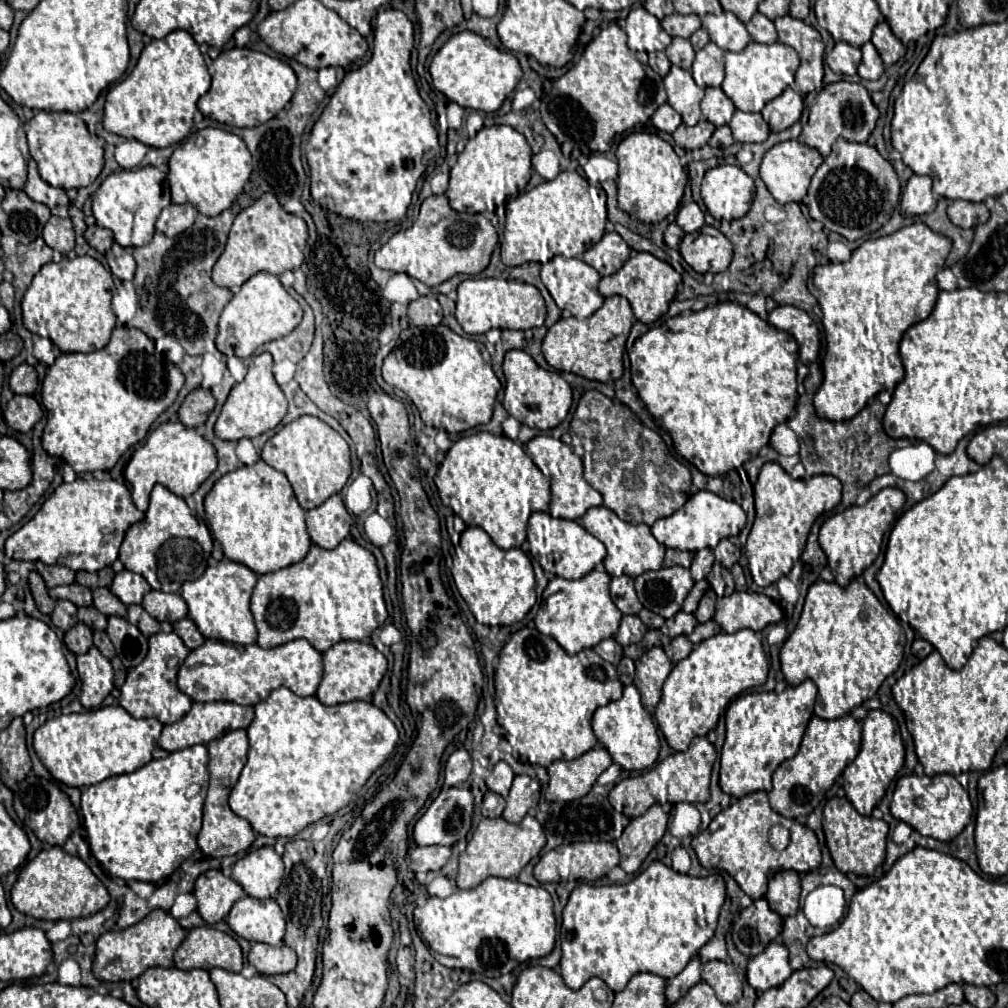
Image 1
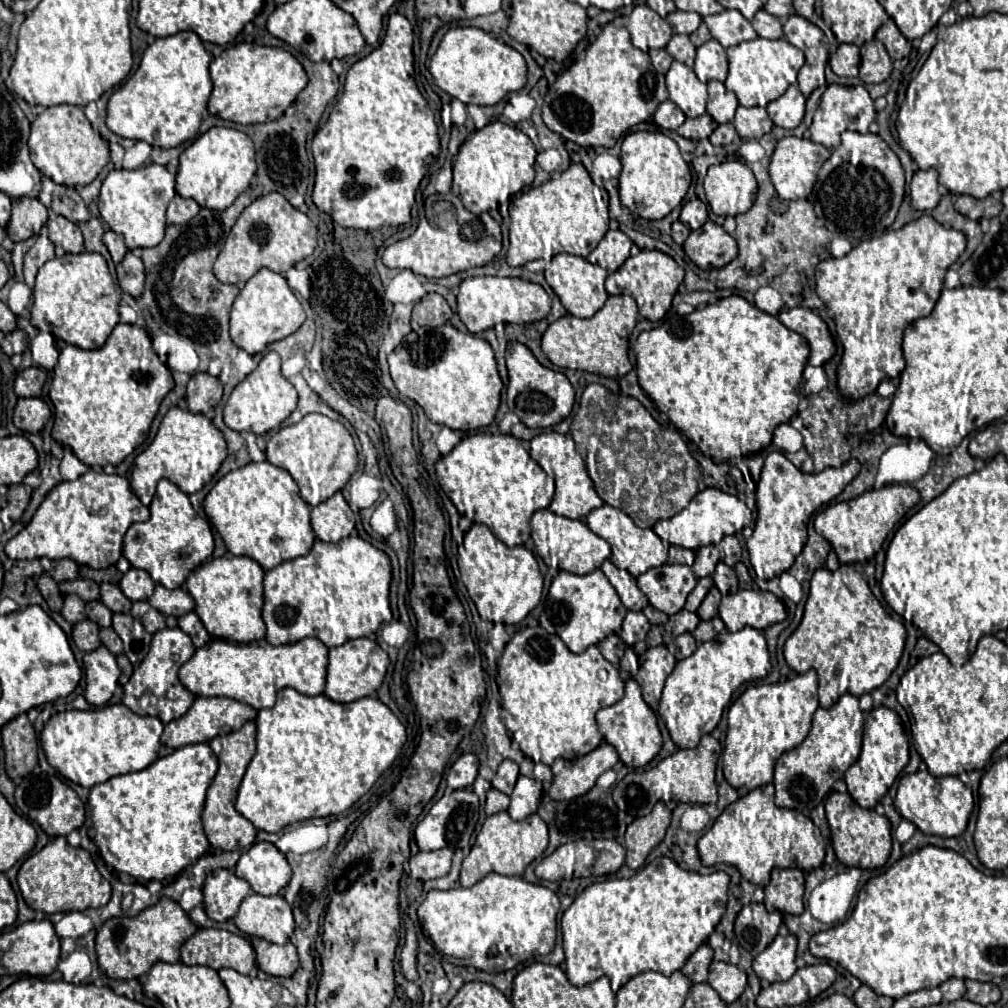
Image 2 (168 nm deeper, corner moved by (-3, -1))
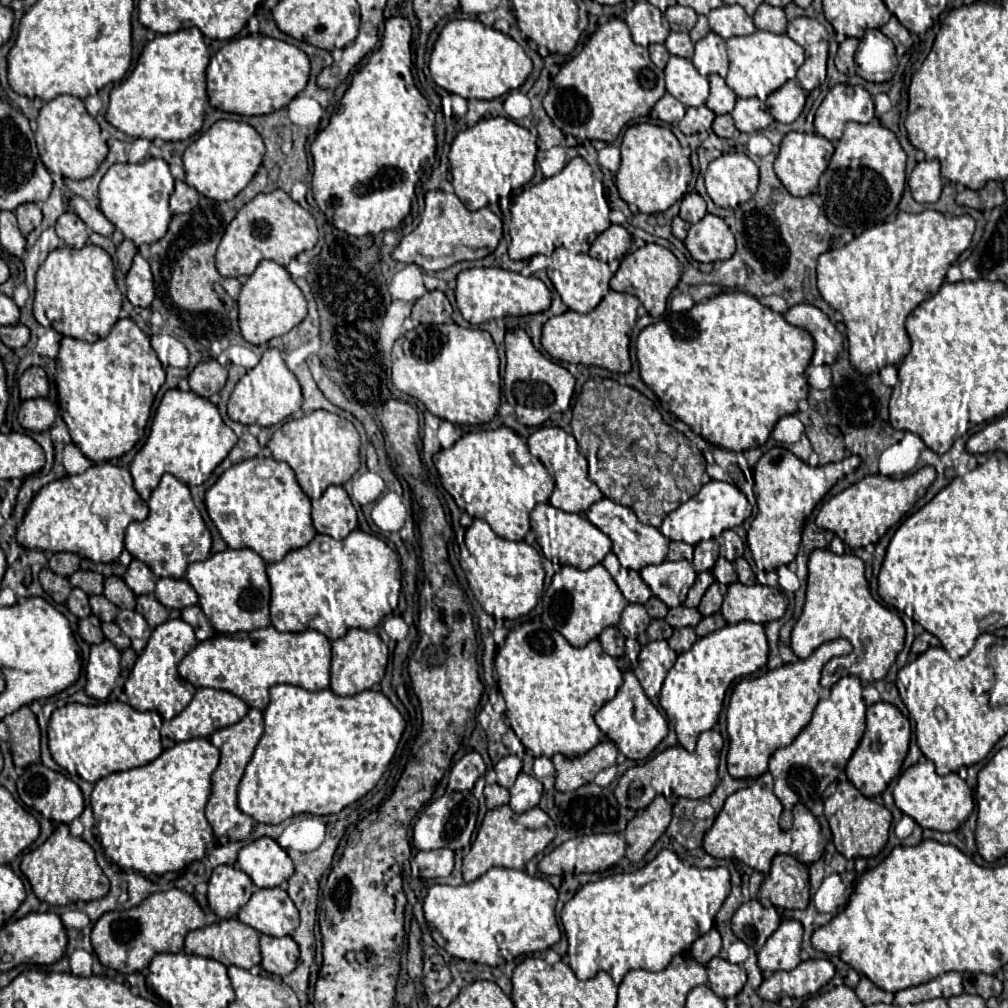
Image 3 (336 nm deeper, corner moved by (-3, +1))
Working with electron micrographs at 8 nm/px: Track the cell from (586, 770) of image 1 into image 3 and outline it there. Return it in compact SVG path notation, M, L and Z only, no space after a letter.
M601 740L595 748L591 748L585 756L567 758L563 754L555 754L553 766L557 770L555 790L559 792L573 792L575 788L581 788L583 784L593 782L595 774L613 766L617 760L619 750L611 740Z

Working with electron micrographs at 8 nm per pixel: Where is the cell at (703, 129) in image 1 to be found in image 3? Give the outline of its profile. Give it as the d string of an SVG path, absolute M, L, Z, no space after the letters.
M699 106L699 108L687 108L685 118L679 122L679 130L683 134L697 134L703 130L711 130L715 114L707 108L707 106Z

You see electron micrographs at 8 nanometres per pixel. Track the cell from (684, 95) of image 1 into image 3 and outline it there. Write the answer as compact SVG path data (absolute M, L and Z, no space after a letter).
M671 56L665 66L665 86L685 108L703 106L709 96L709 80L701 76L691 60Z

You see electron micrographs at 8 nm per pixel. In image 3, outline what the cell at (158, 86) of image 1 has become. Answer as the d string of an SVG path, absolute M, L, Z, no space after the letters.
M199 28L157 36L141 52L135 70L111 90L107 122L127 136L147 138L151 142L157 138L165 142L191 138L203 126L203 104L207 102L207 64L209 52Z

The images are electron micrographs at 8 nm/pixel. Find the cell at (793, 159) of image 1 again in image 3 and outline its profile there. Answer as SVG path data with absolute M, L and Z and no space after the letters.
M789 132L779 146L779 154L775 160L775 174L787 188L791 196L809 196L819 182L819 176L825 172L831 156L833 156L833 144L815 134L805 134L805 132Z

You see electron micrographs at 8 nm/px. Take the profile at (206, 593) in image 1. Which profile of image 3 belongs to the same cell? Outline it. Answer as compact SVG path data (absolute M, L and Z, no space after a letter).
M223 550L207 560L195 562L187 568L185 580L199 596L199 606L209 618L211 626L221 634L251 632L269 626L269 580L265 574L265 560L249 550Z

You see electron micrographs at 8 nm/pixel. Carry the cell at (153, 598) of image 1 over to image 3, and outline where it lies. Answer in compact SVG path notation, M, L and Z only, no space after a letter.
M159 578L155 598L165 608L177 608L177 610L193 606L199 600L197 592L191 588L187 580L175 580L175 578Z

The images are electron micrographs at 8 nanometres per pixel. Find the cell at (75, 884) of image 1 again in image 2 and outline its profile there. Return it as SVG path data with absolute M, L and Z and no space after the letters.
M63 836L51 838L43 850L29 856L19 868L17 882L25 902L33 910L43 910L47 914L99 908L109 902L112 894L111 884L95 868L91 854L83 848L69 846Z

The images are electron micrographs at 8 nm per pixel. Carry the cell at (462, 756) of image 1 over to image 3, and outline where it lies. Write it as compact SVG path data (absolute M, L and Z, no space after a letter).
M477 752L465 754L457 760L449 772L449 788L451 790L471 790L477 778L485 774L485 762Z

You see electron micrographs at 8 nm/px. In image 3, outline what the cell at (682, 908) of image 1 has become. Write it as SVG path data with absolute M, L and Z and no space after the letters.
M661 850L655 860L637 872L615 874L597 882L589 882L563 906L561 912L563 930L569 940L569 966L579 980L589 980L603 970L613 978L615 984L619 984L623 976L635 968L653 972L663 970L675 954L689 950L699 936L713 928L717 910L729 896L729 890L731 882L727 868L685 866L671 850Z

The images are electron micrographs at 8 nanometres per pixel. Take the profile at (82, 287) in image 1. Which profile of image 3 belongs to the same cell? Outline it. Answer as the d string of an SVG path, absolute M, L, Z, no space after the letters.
M87 244L81 250L63 246L51 252L35 276L35 320L45 328L53 328L63 336L71 336L89 344L105 338L119 320L121 312L121 292L117 290L113 272L111 256L93 244Z

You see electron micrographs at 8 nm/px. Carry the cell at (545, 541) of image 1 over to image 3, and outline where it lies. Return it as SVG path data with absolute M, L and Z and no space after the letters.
M537 504L531 512L531 530L535 532L541 552L549 560L567 564L579 570L589 570L599 564L611 552L611 540L599 528L595 528L583 514L569 514L551 504Z

